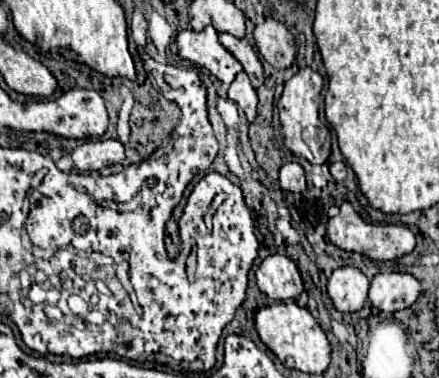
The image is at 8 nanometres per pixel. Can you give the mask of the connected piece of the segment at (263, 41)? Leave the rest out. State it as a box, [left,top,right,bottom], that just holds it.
[255,19,297,67]

